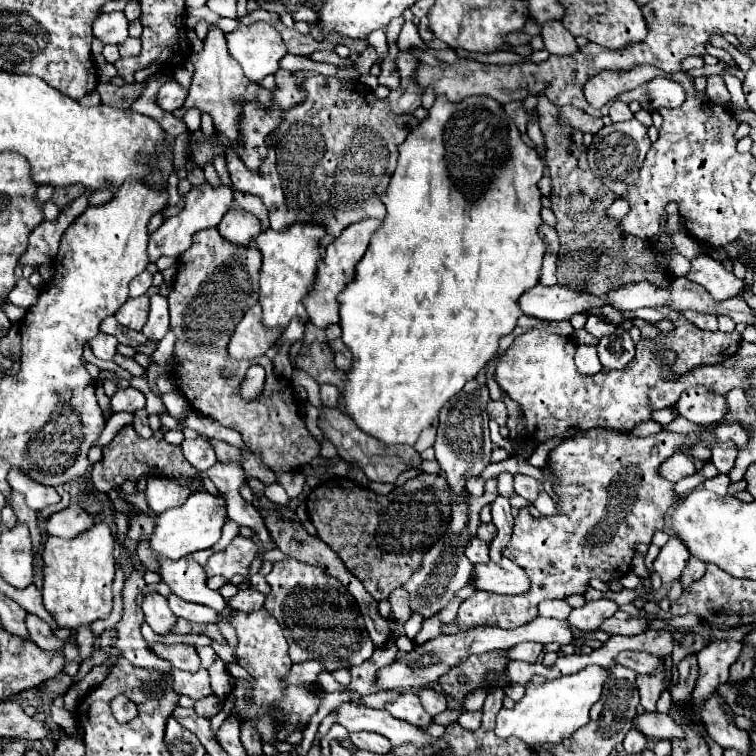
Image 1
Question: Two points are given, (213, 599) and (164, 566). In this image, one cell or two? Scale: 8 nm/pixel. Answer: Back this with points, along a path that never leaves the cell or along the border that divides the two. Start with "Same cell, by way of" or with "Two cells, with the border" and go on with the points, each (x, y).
Same cell, by way of (186, 586)

